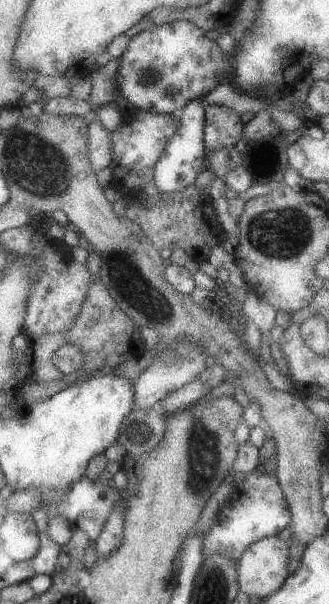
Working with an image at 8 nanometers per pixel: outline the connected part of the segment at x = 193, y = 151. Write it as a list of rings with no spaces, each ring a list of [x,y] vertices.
[[[194,98],[182,108],[181,114],[178,116],[181,124],[156,162],[152,183],[156,185],[160,193],[182,191],[186,187],[192,186],[198,174],[207,168],[203,144],[205,109],[202,100]]]

